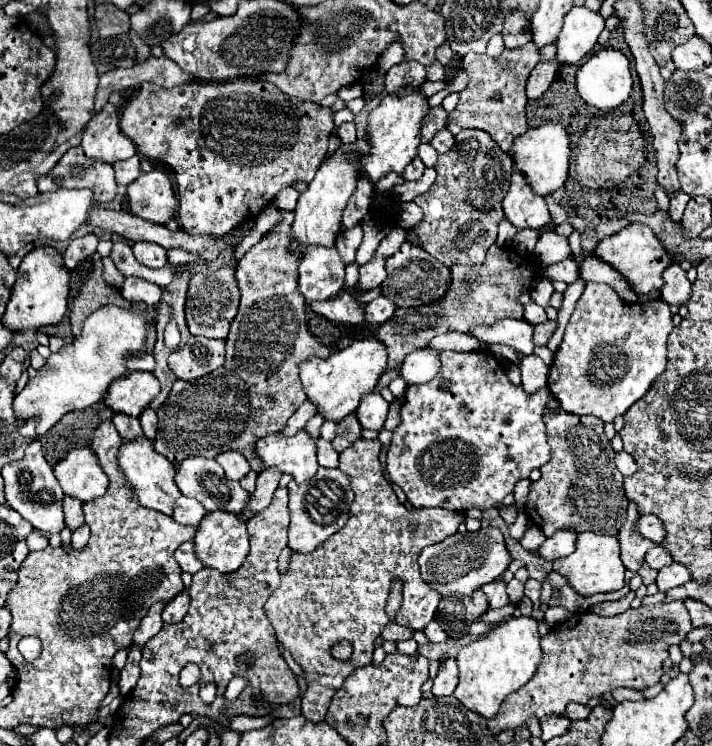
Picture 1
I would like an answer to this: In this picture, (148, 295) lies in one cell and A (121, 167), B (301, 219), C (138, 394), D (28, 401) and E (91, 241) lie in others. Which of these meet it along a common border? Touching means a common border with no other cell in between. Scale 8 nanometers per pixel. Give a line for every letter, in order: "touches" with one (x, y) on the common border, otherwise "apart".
A: apart
B: apart
C: apart
D: touches (145, 304)
E: apart

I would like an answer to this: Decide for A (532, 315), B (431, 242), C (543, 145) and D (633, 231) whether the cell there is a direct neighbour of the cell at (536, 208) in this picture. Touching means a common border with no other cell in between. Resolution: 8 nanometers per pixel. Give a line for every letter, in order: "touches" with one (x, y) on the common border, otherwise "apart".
A: apart
B: touches (506, 193)
C: touches (527, 182)
D: apart

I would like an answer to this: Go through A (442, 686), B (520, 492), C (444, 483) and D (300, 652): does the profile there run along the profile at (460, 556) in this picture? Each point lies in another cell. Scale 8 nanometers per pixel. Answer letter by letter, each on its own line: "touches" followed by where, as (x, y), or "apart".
A: apart
B: apart
C: apart
D: touches (419, 567)

